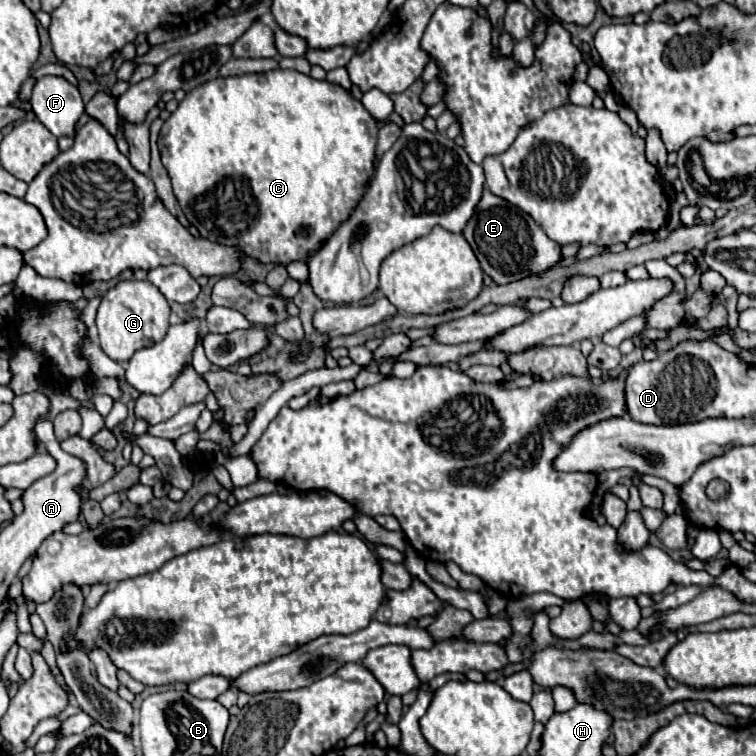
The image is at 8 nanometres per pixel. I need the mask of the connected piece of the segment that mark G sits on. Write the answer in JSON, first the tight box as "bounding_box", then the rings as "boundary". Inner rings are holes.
{"bounding_box":[96,280,170,362],"boundary":[[[124,280],[110,288],[106,296],[102,298],[96,314],[96,326],[98,326],[98,336],[100,336],[100,346],[102,350],[118,362],[126,362],[132,358],[136,350],[142,350],[144,346],[154,346],[164,338],[168,332],[168,316],[170,316],[170,306],[166,298],[160,294],[156,286],[148,280]]]}

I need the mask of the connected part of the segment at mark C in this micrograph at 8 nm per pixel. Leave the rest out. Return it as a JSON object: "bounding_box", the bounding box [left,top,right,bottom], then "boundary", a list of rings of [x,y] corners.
{"bounding_box":[158,70,376,264],"boundary":[[[270,70],[264,74],[244,74],[244,76],[230,76],[230,78],[216,78],[198,86],[186,94],[186,98],[178,104],[172,116],[164,122],[160,130],[158,148],[162,154],[162,164],[172,178],[174,196],[192,226],[198,228],[200,236],[226,244],[226,246],[240,246],[246,256],[252,256],[260,262],[274,262],[274,264],[288,264],[292,260],[306,260],[312,250],[318,250],[324,240],[332,236],[332,232],[348,220],[354,206],[360,202],[364,194],[364,182],[372,176],[374,168],[374,152],[376,152],[376,120],[364,110],[364,106],[352,98],[338,84],[330,84],[326,80],[318,82],[310,76],[304,76],[296,70]]]}

